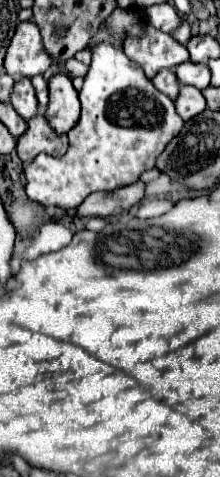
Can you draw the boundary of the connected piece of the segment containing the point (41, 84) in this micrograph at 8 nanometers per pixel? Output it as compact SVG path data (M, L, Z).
M34 76L32 84L36 88L36 96L38 96L38 106L40 106L40 114L46 112L46 104L48 104L48 82L44 80L44 76Z

